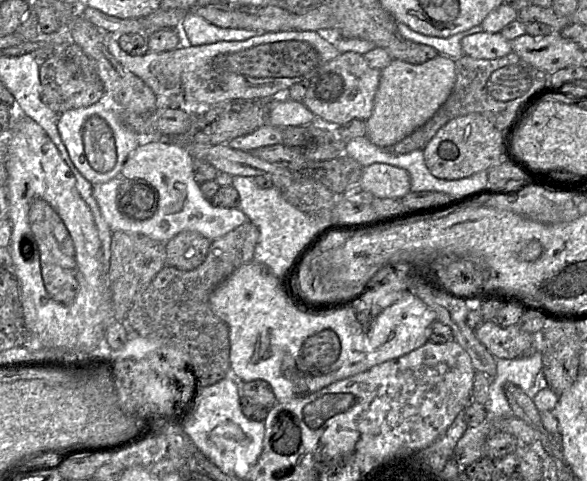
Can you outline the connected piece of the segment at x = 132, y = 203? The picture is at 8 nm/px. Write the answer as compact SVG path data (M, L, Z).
M122 179L117 193L117 205L124 216L135 221L147 220L158 209L159 195L146 182L131 185L131 180Z

